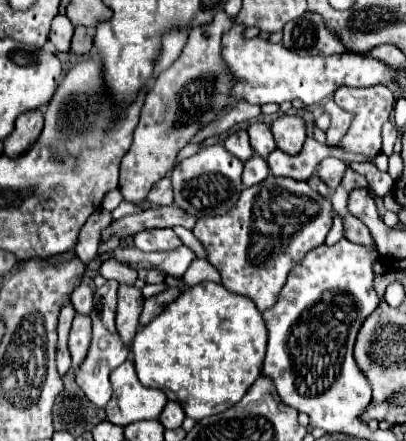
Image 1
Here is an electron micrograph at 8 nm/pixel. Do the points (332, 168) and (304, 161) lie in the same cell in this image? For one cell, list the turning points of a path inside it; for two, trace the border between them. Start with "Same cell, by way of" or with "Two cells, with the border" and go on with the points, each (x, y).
Two cells, with the border (316, 175), (318, 165), (326, 157), (332, 156), (336, 159), (340, 159), (341, 161), (347, 162), (347, 164)

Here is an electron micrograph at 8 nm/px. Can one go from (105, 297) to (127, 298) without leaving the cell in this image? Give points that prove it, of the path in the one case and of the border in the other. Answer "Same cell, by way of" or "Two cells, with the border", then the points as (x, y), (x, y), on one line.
Two cells, with the border (121, 284), (117, 294), (115, 326), (118, 335), (122, 340), (122, 343), (125, 346), (130, 347)

